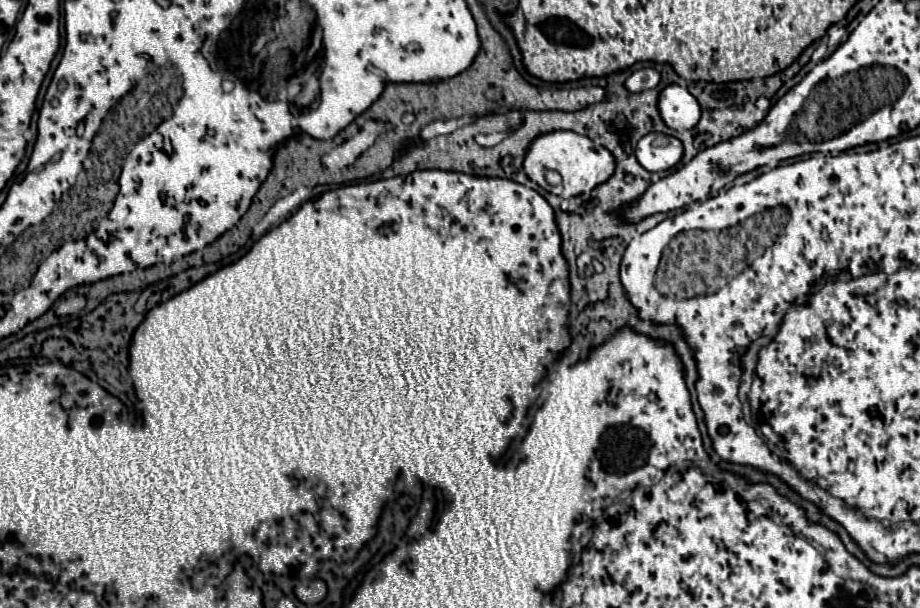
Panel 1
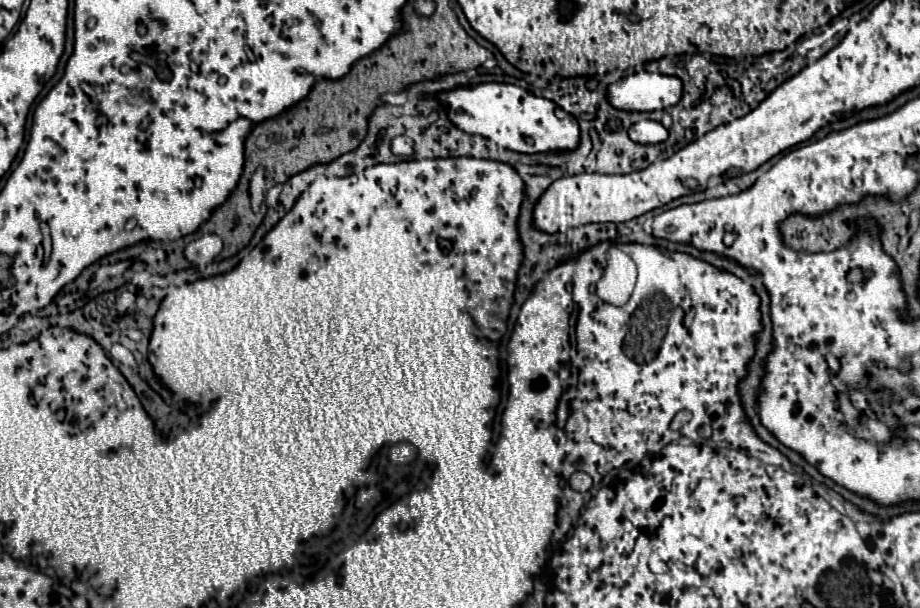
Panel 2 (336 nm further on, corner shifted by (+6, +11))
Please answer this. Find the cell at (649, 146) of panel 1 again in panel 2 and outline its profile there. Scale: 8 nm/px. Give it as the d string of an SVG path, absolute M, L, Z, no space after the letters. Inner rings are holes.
M640 120L628 130L630 140L640 142L640 144L658 144L668 138L668 130L654 120Z

